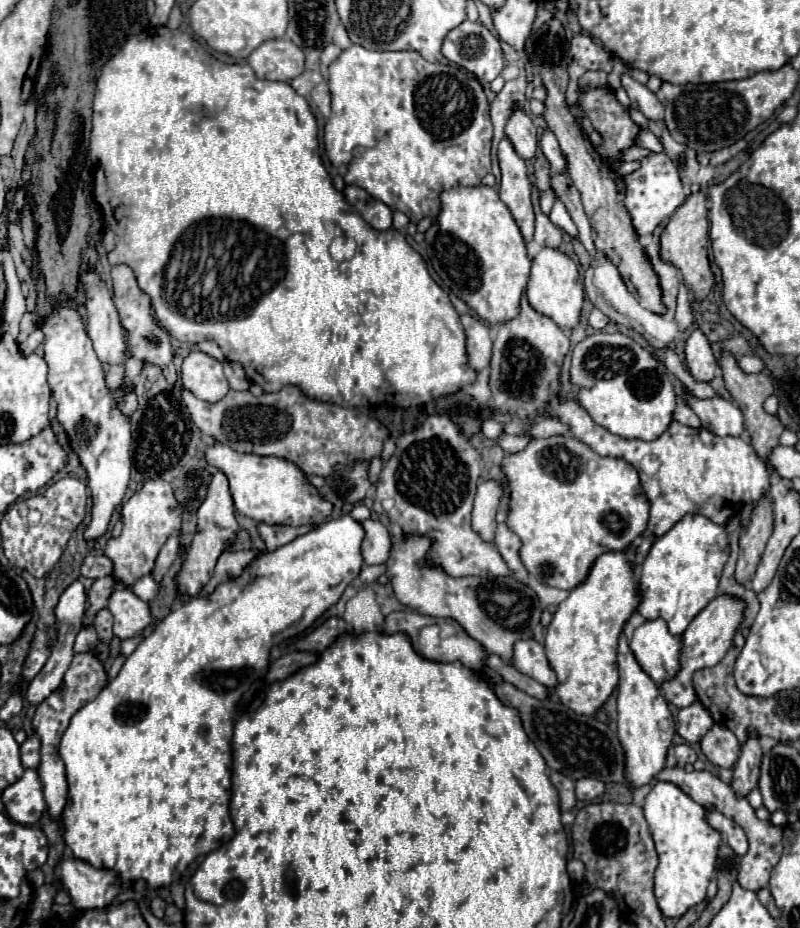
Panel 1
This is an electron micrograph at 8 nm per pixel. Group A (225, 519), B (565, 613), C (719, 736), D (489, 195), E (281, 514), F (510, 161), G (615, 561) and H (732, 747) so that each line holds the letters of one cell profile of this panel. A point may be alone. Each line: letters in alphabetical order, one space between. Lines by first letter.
A
B G
C H
D
E
F

